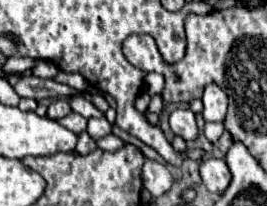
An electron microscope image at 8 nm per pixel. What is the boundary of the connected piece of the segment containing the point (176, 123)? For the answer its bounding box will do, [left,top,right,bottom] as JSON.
[170,109,198,139]

